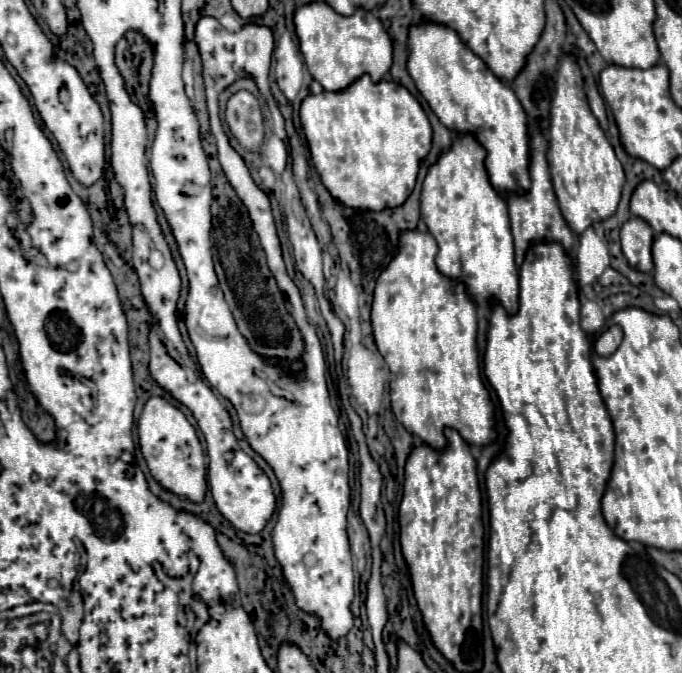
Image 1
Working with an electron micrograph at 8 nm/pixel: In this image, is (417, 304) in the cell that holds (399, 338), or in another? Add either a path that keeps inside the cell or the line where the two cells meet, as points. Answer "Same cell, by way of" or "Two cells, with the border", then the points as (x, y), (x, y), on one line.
Same cell, by way of (409, 324)

